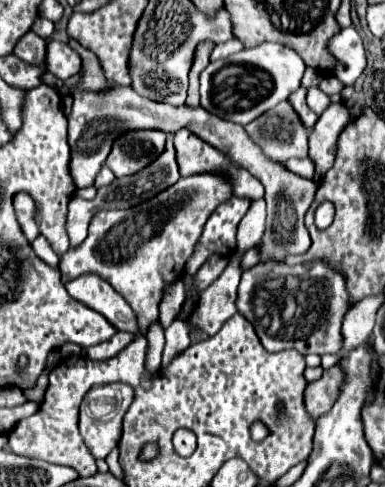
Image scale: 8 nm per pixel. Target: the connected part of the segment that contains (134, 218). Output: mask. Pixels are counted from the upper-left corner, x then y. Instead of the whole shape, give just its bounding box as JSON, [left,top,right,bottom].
[58,172,232,336]

